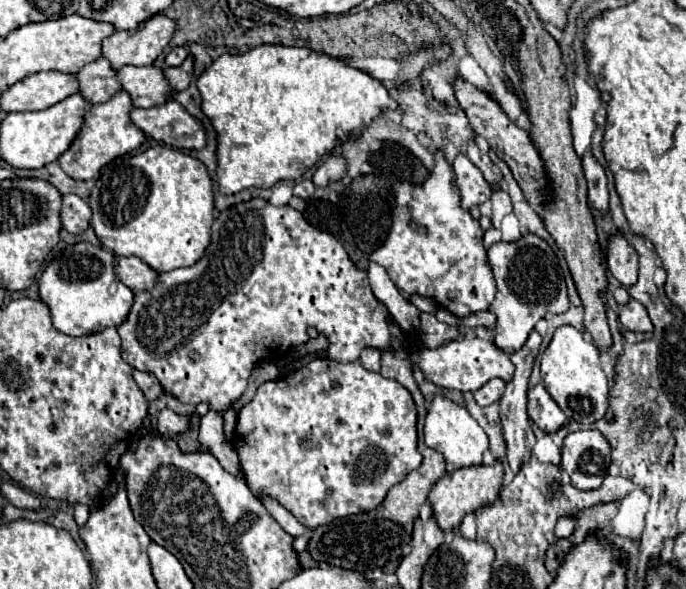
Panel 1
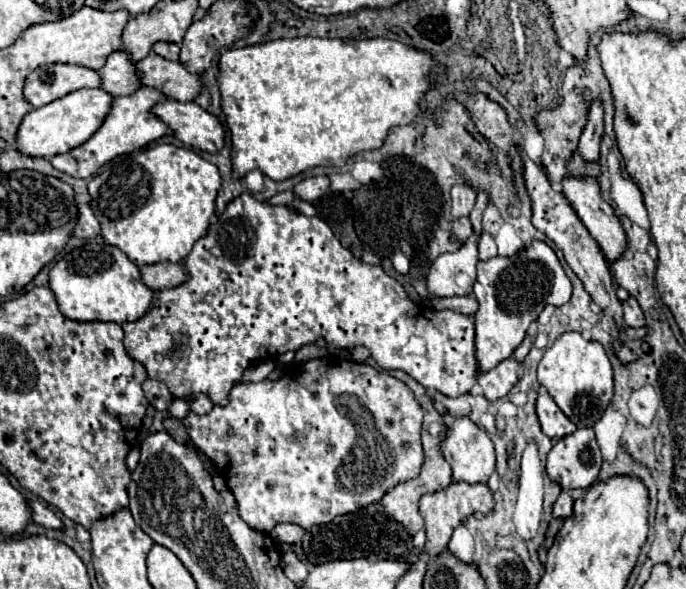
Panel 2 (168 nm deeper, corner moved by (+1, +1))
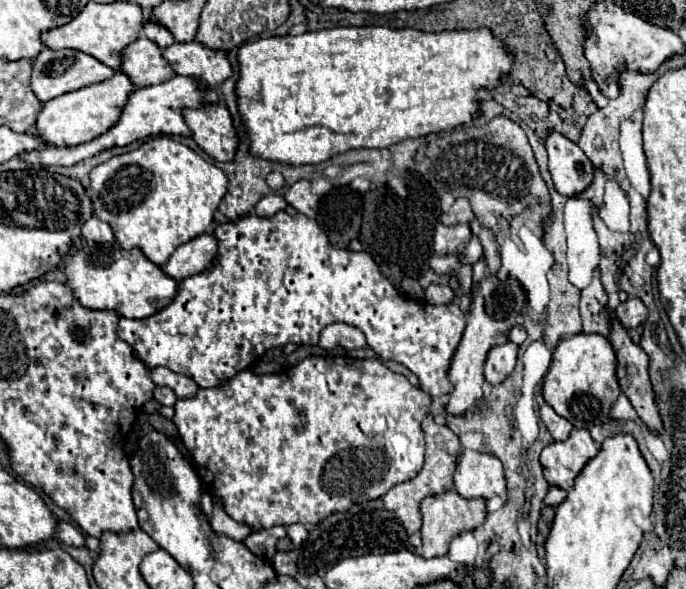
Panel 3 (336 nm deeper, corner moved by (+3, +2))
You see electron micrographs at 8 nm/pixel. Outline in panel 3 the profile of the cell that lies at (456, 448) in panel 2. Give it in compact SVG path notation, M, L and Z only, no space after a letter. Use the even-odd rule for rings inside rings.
M470 449L460 451L454 473L454 485L456 491L466 499L474 497L490 499L494 495L506 499L506 479L502 463L496 455L484 451L482 453Z

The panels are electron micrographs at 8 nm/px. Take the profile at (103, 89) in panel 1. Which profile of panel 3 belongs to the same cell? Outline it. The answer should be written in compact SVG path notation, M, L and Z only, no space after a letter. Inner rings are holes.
M140 37L122 49L118 71L128 75L136 87L158 85L174 77L170 63L162 59L162 49L146 37Z

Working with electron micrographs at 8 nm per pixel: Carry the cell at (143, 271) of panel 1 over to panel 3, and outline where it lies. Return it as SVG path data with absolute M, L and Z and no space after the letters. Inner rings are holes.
M200 235L184 245L180 245L168 259L166 265L162 265L162 271L170 275L176 281L182 281L190 275L202 273L214 259L216 255L216 239L214 235Z

